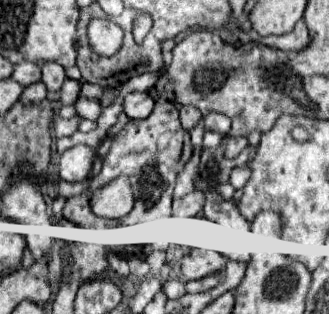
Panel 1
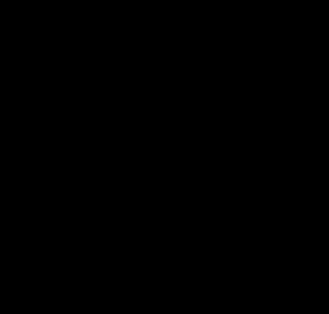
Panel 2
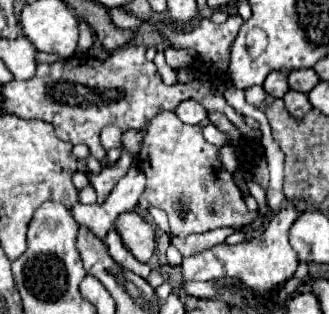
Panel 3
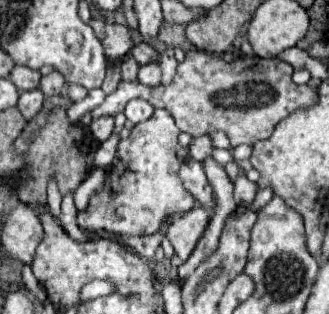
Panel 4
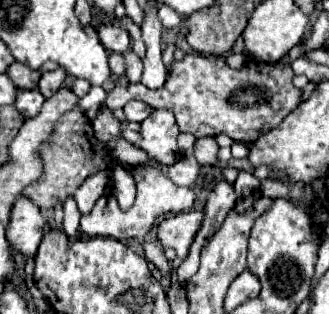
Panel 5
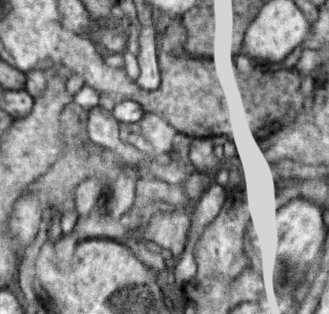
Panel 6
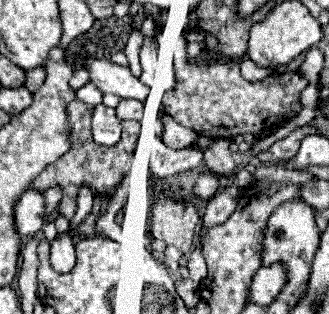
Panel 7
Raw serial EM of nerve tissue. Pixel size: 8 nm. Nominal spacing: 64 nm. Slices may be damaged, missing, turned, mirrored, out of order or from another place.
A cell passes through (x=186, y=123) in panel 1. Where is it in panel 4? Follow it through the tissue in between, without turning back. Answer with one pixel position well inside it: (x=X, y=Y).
(x=200, y=147)

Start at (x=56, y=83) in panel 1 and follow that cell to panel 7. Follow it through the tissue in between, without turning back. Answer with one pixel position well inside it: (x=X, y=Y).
(x=35, y=79)

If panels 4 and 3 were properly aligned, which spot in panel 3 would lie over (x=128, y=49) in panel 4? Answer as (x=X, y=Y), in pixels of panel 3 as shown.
(x=200, y=49)

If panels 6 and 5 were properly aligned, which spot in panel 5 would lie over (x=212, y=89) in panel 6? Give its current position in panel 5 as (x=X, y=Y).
(x=218, y=88)

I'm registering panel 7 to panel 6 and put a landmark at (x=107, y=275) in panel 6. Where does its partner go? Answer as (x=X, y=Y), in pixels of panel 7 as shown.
(x=103, y=273)

